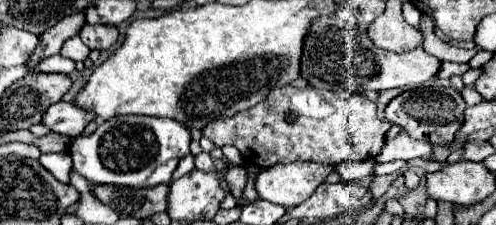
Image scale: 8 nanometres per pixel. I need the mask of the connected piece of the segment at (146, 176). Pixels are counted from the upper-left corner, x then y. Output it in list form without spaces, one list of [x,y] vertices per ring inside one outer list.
[[[124,115],[112,117],[98,125],[88,137],[76,137],[70,143],[74,159],[74,171],[88,181],[104,185],[126,185],[126,187],[150,187],[158,183],[170,183],[178,161],[190,153],[190,133],[184,125],[172,119]]]

